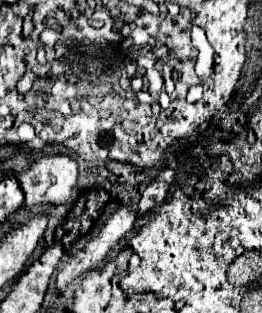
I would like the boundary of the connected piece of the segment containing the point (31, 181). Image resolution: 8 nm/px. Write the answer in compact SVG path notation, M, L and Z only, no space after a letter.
M67 155L45 157L17 175L29 209L63 205L71 197L77 177L77 161Z

